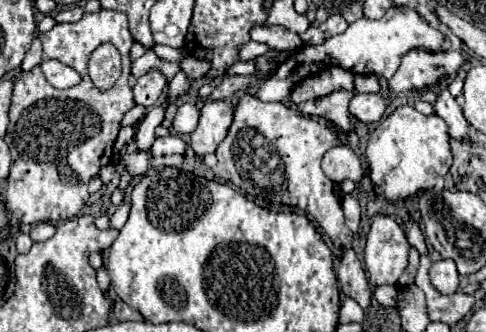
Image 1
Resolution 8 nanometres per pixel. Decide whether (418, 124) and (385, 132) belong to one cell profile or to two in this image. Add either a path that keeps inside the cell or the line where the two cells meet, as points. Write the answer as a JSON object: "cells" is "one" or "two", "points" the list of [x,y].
{"cells":"one","points":[[394,134]]}

